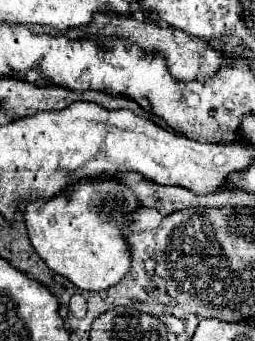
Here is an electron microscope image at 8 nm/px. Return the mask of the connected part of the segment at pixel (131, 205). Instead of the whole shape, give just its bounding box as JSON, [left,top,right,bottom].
[25,179,137,291]

